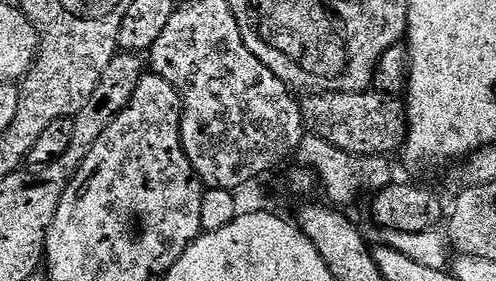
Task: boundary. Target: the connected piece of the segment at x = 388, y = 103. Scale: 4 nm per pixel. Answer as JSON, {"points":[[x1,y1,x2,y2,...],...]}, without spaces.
{"points":[[370,90,367,92,314,92,300,101,301,122,310,133,325,139,331,146,357,156,388,157,405,142,409,129,409,119,405,117,405,104,396,96,385,96,383,93]]}

